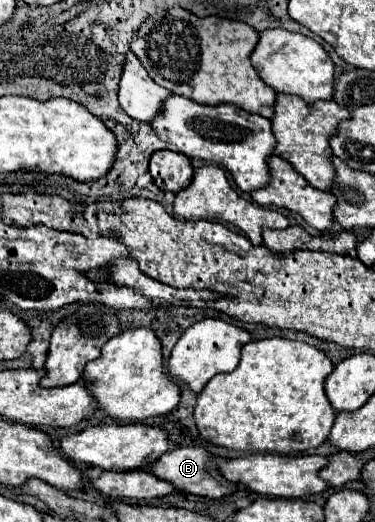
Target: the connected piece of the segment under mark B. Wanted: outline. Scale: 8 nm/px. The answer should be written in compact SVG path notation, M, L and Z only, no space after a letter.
M177 448L177 450L169 450L167 454L163 454L159 458L159 462L155 462L149 468L155 476L171 482L177 490L181 492L191 492L197 496L207 496L207 498L221 498L227 494L233 494L237 490L237 484L229 482L227 478L223 478L223 474L219 474L215 456L211 460L209 452L203 448Z

